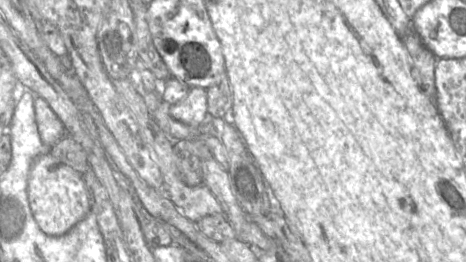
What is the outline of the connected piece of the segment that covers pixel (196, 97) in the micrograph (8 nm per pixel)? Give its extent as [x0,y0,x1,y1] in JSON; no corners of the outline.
[169,87,208,127]

